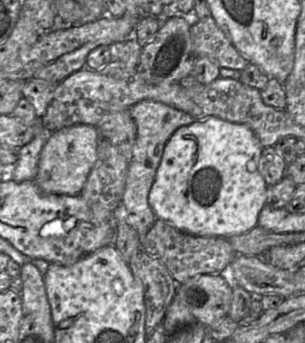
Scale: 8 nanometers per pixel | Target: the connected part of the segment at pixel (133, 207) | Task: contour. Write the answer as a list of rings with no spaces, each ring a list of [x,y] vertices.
[[[142,100],[131,106],[128,111],[136,124],[137,135],[132,148],[132,157],[129,161],[122,204],[126,210],[126,221],[137,231],[141,246],[141,239],[144,238],[157,219],[148,203],[148,195],[154,182],[164,147],[179,127],[189,125],[196,119],[184,111],[153,100]]]

